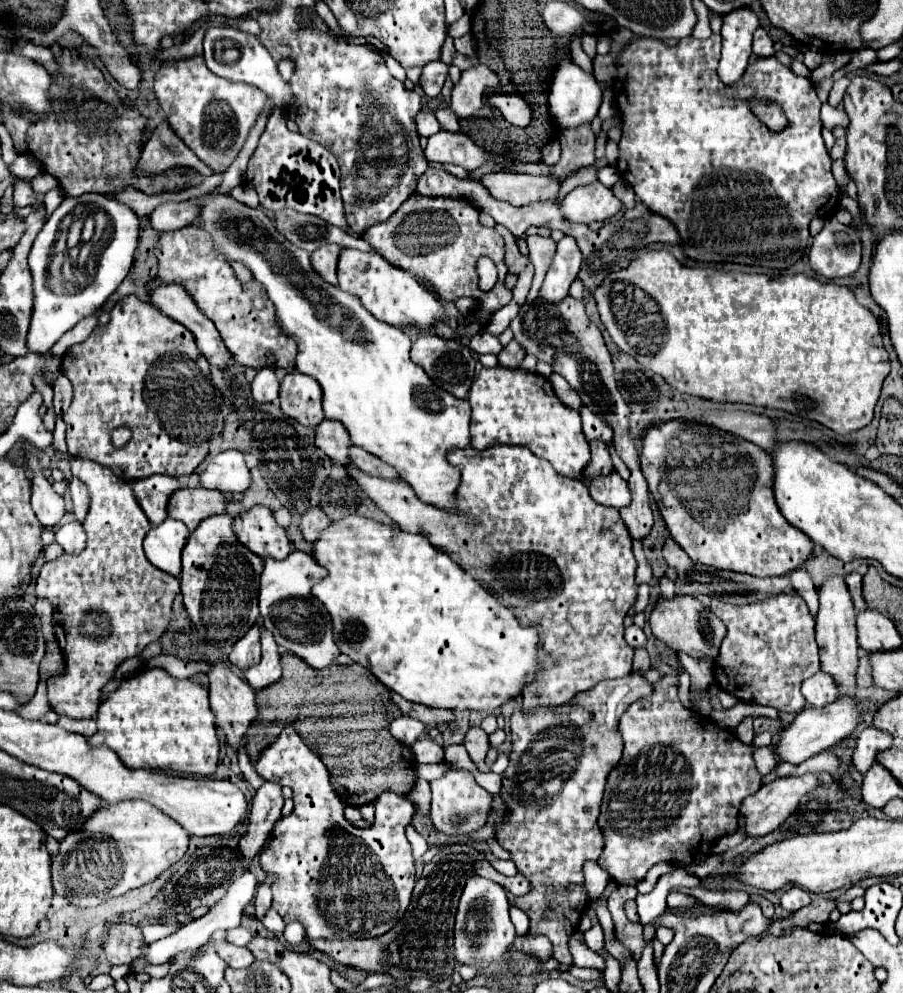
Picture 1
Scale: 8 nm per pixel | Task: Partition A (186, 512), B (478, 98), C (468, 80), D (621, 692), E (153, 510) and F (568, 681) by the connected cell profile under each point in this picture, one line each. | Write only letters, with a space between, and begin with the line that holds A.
A
B C
D
E
F

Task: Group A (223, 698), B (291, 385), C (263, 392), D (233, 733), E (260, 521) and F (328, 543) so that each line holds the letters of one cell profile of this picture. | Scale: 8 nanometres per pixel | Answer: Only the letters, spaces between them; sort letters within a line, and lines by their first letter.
A D
B
C
E
F

